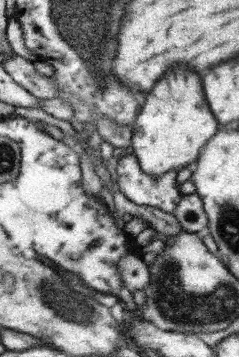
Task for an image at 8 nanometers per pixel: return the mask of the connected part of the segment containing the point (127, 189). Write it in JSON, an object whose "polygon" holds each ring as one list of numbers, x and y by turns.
{"polygon":[[129,150,121,153,115,173,118,191,135,205,156,207,163,212,173,213,182,196,175,171,151,178,141,172,136,157,129,154]]}

